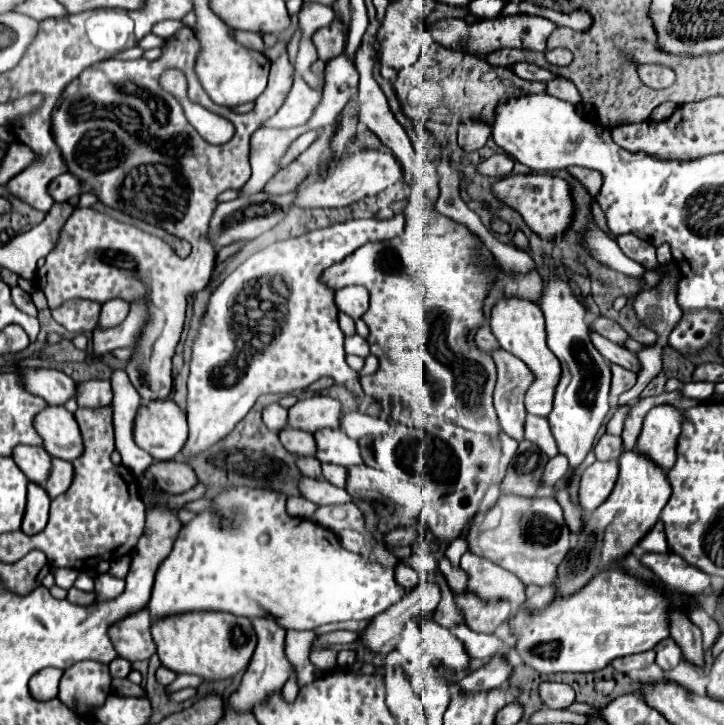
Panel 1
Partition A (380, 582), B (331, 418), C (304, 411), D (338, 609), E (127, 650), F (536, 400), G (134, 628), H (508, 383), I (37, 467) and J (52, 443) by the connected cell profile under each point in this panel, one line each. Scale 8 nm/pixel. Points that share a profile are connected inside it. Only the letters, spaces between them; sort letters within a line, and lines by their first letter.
A D
B C
E G
F
H
I
J

